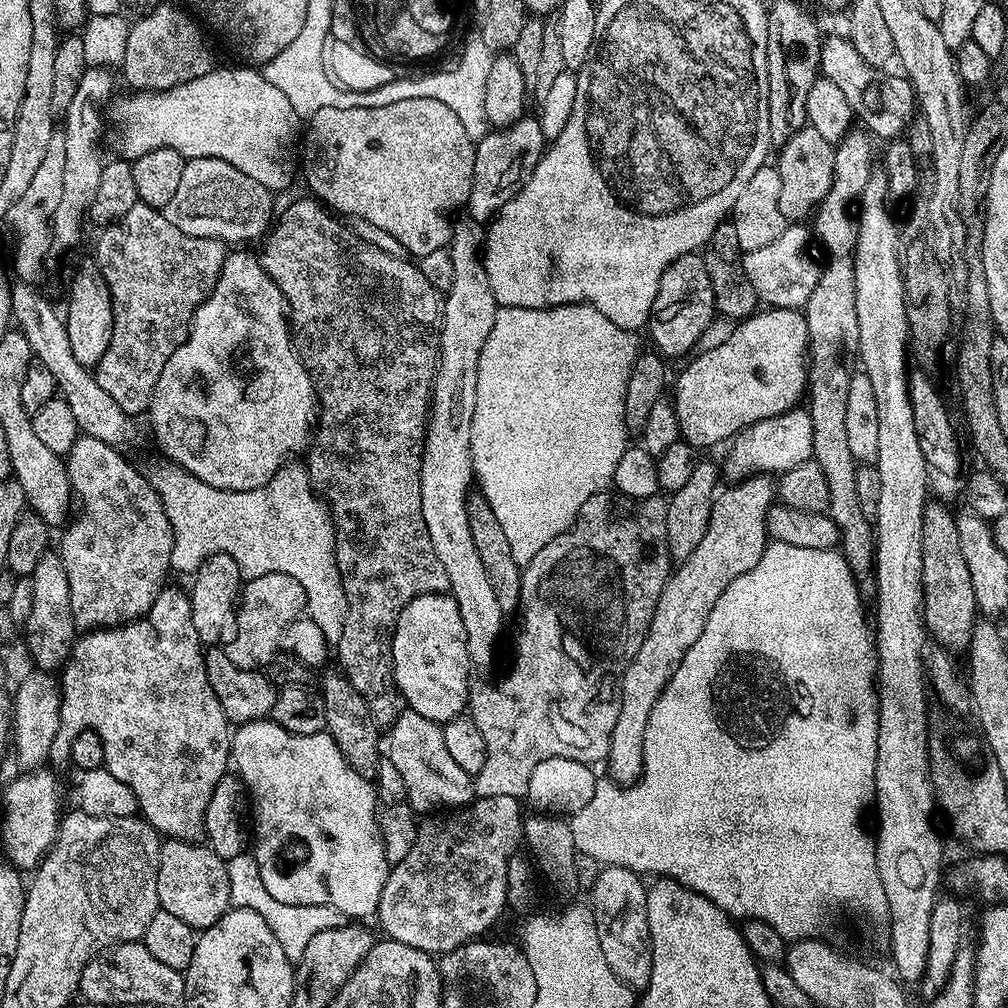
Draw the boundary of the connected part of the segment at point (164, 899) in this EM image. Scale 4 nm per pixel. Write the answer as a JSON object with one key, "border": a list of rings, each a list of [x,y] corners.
{"border":[[[165,839],[160,846],[160,861],[158,862],[158,902],[163,911],[174,914],[174,918],[182,918],[182,922],[186,922],[186,926],[197,930],[214,926],[214,922],[218,922],[218,918],[222,918],[228,913],[232,903],[227,863],[222,858],[218,858],[218,854],[214,854],[211,848],[203,843]]]}

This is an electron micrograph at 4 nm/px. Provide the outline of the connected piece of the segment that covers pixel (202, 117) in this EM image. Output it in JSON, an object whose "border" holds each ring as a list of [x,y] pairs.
{"border":[[[220,66],[213,68],[204,75],[198,78],[191,79],[190,82],[180,83],[176,87],[172,87],[168,91],[162,92],[139,92],[131,93],[130,98],[119,98],[111,105],[110,116],[115,122],[124,130],[124,142],[122,144],[121,155],[128,161],[137,160],[144,154],[148,154],[150,150],[156,149],[174,149],[184,156],[186,160],[194,157],[216,157],[220,161],[229,162],[230,165],[235,166],[241,170],[242,174],[247,174],[256,182],[266,186],[273,192],[279,192],[288,187],[293,178],[294,172],[298,170],[298,147],[300,144],[300,137],[302,134],[302,118],[294,110],[294,106],[287,101],[286,94],[282,93],[278,87],[271,85],[270,81],[263,76],[263,73],[252,66],[240,66],[244,68],[220,68]]]}

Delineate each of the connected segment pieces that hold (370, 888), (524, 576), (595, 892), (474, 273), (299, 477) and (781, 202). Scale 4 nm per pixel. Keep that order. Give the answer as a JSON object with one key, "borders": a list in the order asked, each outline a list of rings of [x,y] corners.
{"borders":[[[[270,718],[262,720],[251,720],[248,724],[239,725],[231,733],[232,750],[230,753],[230,764],[235,775],[240,777],[247,788],[250,797],[250,812],[256,815],[256,848],[254,855],[258,862],[258,874],[262,878],[262,883],[266,885],[266,890],[278,902],[286,902],[294,906],[330,906],[338,910],[345,918],[371,917],[378,906],[378,898],[382,898],[382,886],[386,886],[386,878],[390,865],[386,862],[386,850],[382,850],[382,834],[380,833],[380,822],[378,819],[378,797],[369,777],[361,772],[355,772],[346,762],[342,750],[334,742],[334,738],[329,736],[327,731],[318,734],[290,734],[282,730]]],[[[605,490],[586,498],[582,502],[582,510],[578,510],[576,520],[558,538],[546,542],[528,564],[523,565],[520,574],[520,629],[516,632],[516,657],[512,660],[512,672],[508,672],[497,684],[484,684],[481,688],[471,689],[467,711],[474,718],[482,738],[486,738],[486,766],[478,770],[474,777],[474,792],[477,797],[489,796],[498,798],[498,794],[524,798],[530,783],[530,774],[538,762],[548,758],[573,759],[576,762],[591,766],[607,761],[610,750],[610,738],[614,730],[614,722],[618,720],[620,701],[620,679],[628,664],[638,654],[638,646],[642,646],[648,626],[652,622],[652,612],[656,608],[658,598],[666,586],[668,577],[674,567],[672,555],[668,553],[666,538],[666,510],[668,501],[663,495],[657,494],[650,498],[630,498],[615,490]]],[[[604,866],[598,874],[598,882],[590,889],[590,907],[598,930],[598,942],[602,942],[602,954],[610,970],[633,990],[647,989],[652,969],[650,922],[646,910],[648,888],[640,880],[643,879],[628,868]]],[[[471,218],[463,219],[457,219],[453,223],[452,238],[447,246],[454,266],[454,280],[442,300],[436,376],[432,379],[432,398],[424,430],[424,453],[420,459],[420,497],[422,518],[426,522],[426,530],[430,534],[434,554],[438,554],[438,562],[442,562],[442,570],[446,570],[448,592],[460,607],[462,626],[466,626],[468,659],[471,667],[476,669],[488,668],[495,662],[496,643],[500,640],[500,631],[503,630],[504,620],[506,620],[506,613],[498,606],[498,597],[494,595],[494,589],[490,586],[486,566],[482,566],[482,558],[478,558],[478,549],[474,547],[474,534],[470,534],[470,518],[466,514],[468,494],[474,484],[474,469],[470,454],[470,426],[474,418],[478,358],[482,354],[482,346],[486,346],[486,338],[490,338],[490,326],[494,326],[498,305],[490,290],[490,278],[486,274],[482,255],[486,239],[485,225]]],[[[296,463],[279,468],[270,482],[241,492],[211,488],[175,466],[158,469],[150,479],[172,527],[175,571],[195,573],[206,558],[221,552],[238,562],[244,578],[290,574],[304,591],[307,619],[318,622],[318,630],[334,646],[342,638],[348,609],[336,565],[336,530],[324,501],[308,483],[307,467]]],[[[806,126],[790,138],[784,147],[779,149],[780,161],[775,161],[775,168],[782,178],[782,194],[778,194],[778,206],[782,210],[785,221],[804,222],[816,211],[816,205],[826,198],[826,190],[830,190],[830,182],[834,178],[835,147],[818,130]]]]}

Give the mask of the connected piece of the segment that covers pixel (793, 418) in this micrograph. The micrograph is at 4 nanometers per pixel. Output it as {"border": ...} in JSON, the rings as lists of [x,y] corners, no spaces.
{"border":[[[800,406],[791,408],[788,412],[759,420],[756,424],[748,425],[743,432],[736,433],[727,445],[728,453],[724,456],[724,464],[722,463],[723,479],[735,482],[757,474],[789,472],[794,470],[794,466],[812,459],[813,446],[814,426],[809,412]]]}

